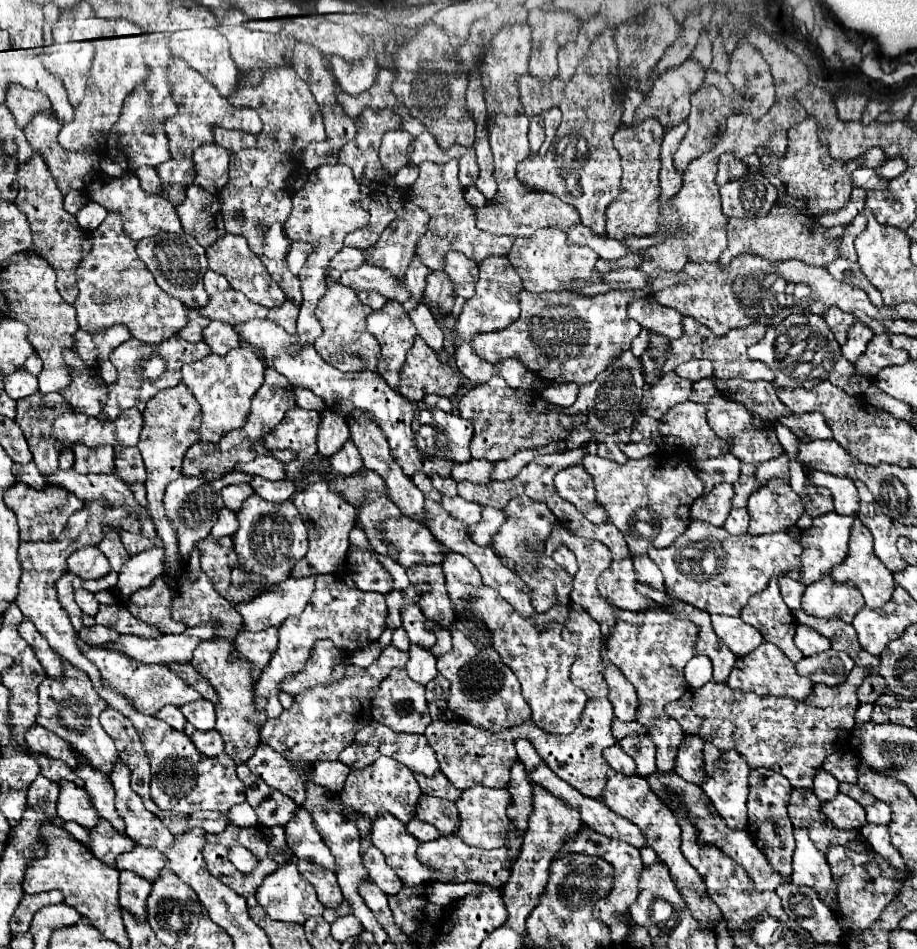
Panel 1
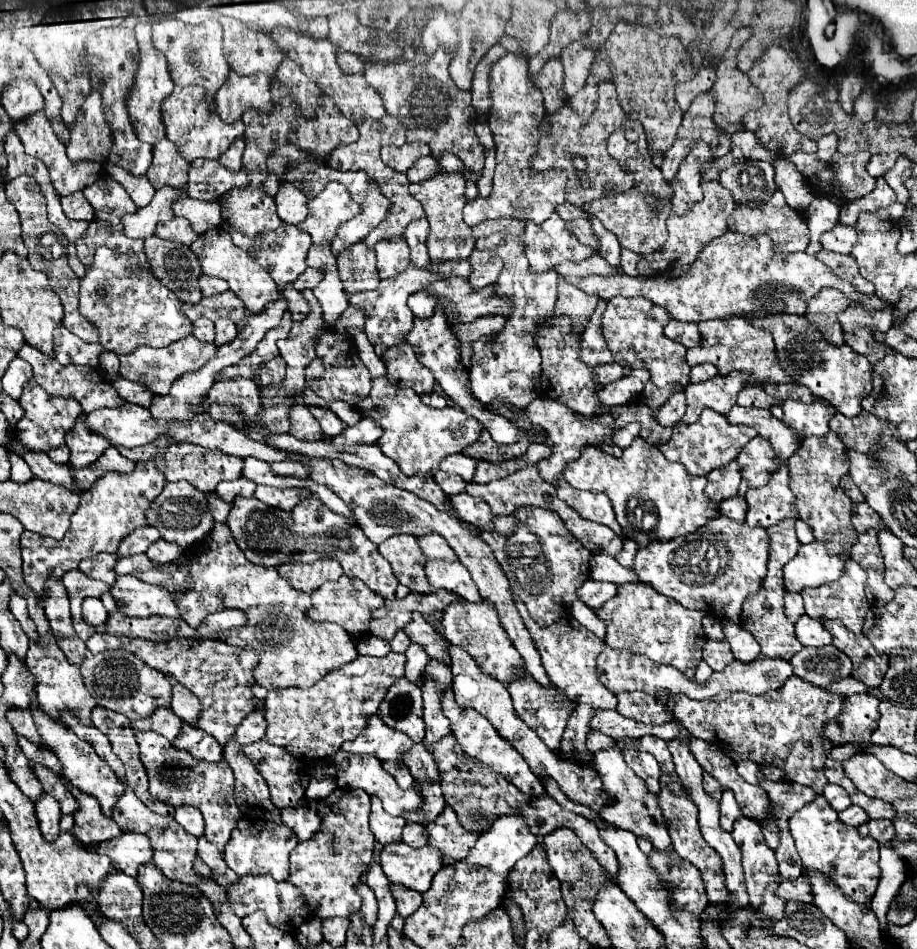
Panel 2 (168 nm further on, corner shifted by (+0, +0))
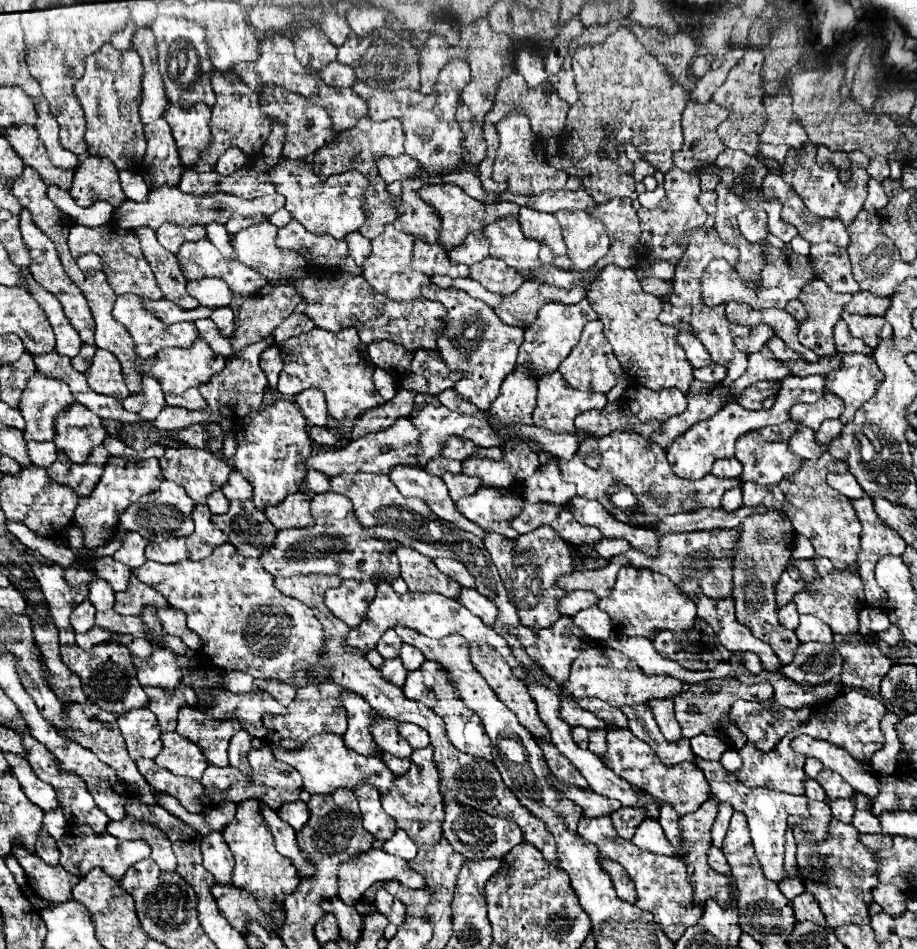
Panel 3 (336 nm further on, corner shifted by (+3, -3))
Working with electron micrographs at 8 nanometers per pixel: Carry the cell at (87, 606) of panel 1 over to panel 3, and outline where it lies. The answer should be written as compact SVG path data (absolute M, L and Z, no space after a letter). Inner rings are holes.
M84 600L82 604L78 604L70 616L74 632L88 632L94 626L94 614L96 614L96 608L90 604L90 600Z

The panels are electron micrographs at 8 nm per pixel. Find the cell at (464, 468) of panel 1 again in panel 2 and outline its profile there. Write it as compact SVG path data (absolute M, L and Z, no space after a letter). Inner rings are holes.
M457 453L457 455L445 457L445 461L441 461L441 469L447 471L447 473L459 475L459 477L463 477L465 481L473 481L477 463L479 463L477 459L467 457L467 455L463 455L463 453Z

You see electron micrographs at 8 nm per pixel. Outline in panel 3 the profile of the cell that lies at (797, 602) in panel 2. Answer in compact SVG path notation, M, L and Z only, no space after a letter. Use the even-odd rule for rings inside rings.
M788 602L786 606L782 606L778 610L778 618L780 618L780 624L788 630L796 630L799 625L799 613L796 610L796 604L794 602Z

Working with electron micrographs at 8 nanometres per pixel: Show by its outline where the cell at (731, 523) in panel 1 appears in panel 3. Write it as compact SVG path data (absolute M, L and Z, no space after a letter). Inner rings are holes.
M732 488L722 496L722 508L724 510L738 510L742 506L742 490L740 488Z

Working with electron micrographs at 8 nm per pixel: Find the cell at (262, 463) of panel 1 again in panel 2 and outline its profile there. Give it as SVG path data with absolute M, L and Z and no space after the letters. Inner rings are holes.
M281 461L281 463L271 463L273 473L281 475L281 477L297 477L297 479L307 479L307 469L297 463L297 461Z

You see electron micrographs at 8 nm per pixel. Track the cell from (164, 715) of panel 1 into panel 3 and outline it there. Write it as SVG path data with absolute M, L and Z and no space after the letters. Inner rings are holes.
M136 708L134 712L126 712L126 716L118 716L118 728L134 762L140 758L154 758L160 752L162 740L158 720L148 708Z

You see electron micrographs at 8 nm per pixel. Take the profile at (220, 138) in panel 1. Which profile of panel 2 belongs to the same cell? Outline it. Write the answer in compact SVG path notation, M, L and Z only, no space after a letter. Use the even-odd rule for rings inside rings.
M239 137L237 141L233 141L233 145L219 157L219 163L231 171L239 171L241 169L241 157L245 151L245 139Z

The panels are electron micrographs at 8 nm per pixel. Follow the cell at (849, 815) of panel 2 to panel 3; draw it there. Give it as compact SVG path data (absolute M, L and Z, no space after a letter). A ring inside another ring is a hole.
M856 810L854 812L854 818L852 818L852 826L858 830L858 832L868 832L868 834L882 834L882 826L878 824L876 816L872 816L872 812L866 812L866 810Z

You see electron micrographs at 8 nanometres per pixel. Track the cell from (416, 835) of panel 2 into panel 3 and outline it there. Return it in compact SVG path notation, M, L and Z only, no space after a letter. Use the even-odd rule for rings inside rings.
M396 830L396 834L382 844L382 850L384 850L384 852L390 852L390 854L394 854L394 856L398 856L398 858L412 860L412 858L416 856L416 850L418 850L418 848L416 848L416 844L410 840L410 836L406 836L406 832Z

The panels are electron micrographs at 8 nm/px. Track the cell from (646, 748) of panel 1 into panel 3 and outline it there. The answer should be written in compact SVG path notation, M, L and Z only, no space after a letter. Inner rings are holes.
M620 808L612 812L610 818L612 818L614 830L618 832L618 836L624 840L632 840L638 824L642 824L644 820L644 810L642 808Z

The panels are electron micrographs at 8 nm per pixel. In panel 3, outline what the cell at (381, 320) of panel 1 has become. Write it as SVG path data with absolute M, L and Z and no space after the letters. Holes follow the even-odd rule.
M420 238L414 242L414 268L422 270L424 274L444 274L450 278L466 278L468 276L468 266L464 264L452 264L448 258L446 248L442 244L428 244Z

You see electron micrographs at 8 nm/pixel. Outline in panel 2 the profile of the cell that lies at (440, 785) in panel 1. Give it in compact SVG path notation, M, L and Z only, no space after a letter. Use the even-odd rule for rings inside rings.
M417 743L409 753L405 753L403 763L409 767L417 785L423 785L423 783L441 785L439 773L437 773L437 763L433 761L433 755L425 749L423 743Z

